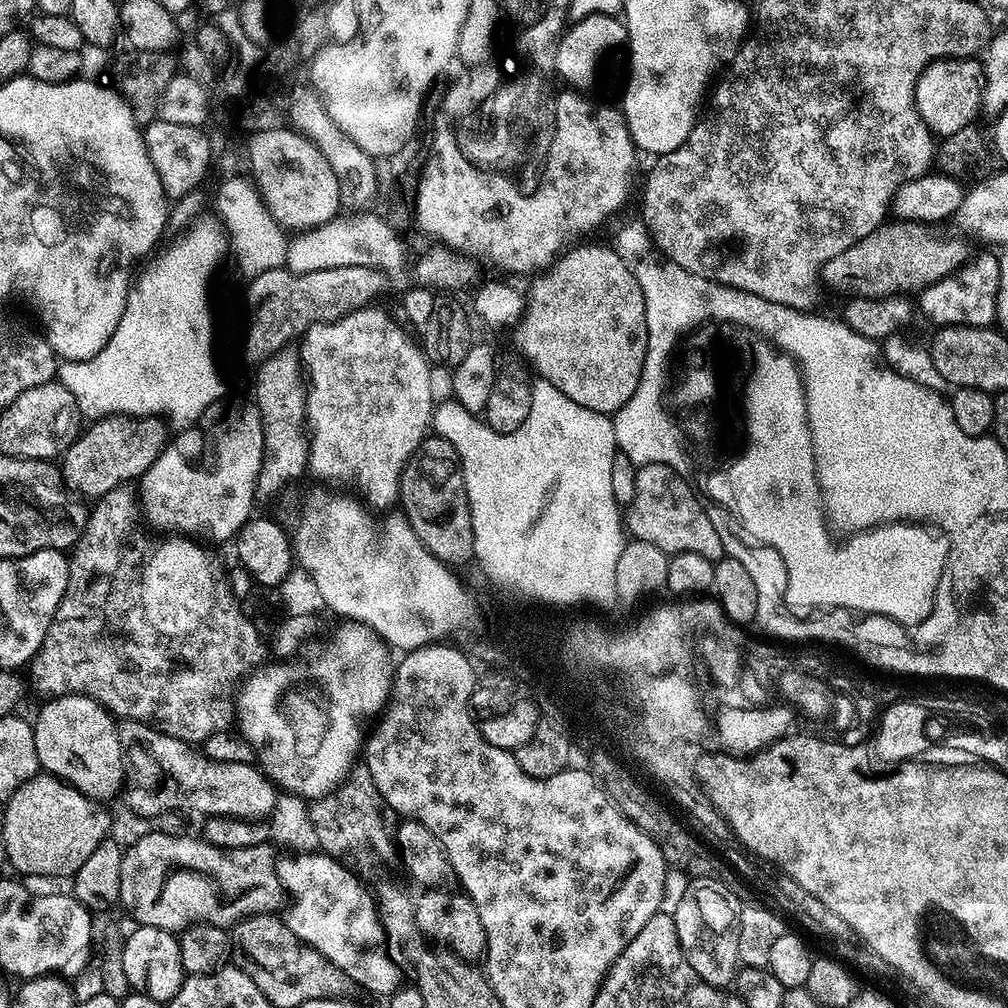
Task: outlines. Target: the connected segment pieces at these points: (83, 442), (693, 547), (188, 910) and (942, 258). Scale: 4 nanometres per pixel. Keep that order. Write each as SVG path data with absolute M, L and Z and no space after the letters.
M101 416L89 424L62 457L65 484L84 498L99 498L110 490L131 485L131 480L139 481L170 439L165 421L157 416Z
M641 464L636 470L634 498L626 506L622 520L633 540L650 542L669 554L693 551L713 562L724 559L725 537L700 505L696 492L684 481L685 477L668 464Z
M154 830L138 842L123 849L121 868L121 890L119 903L137 925L145 924L161 928L173 934L189 928L192 924L213 924L219 928L231 929L247 916L258 916L271 912L279 913L285 907L285 889L276 879L277 857L272 857L265 845L253 848L219 848L203 838L181 834L171 836Z
M893 219L880 224L870 230L866 238L854 242L854 246L842 250L824 264L823 283L825 280L834 291L845 292L845 297L848 298L919 294L934 282L956 271L966 260L963 239L939 240L931 231L931 227L914 221Z

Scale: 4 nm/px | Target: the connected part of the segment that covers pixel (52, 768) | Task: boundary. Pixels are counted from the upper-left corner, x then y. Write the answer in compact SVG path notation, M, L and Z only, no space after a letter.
M54 696L43 701L36 720L32 724L34 730L34 750L38 750L38 762L45 773L57 776L65 784L71 784L84 796L97 802L112 802L121 795L126 784L126 748L122 736L116 733L117 721L111 712L90 699L89 696Z

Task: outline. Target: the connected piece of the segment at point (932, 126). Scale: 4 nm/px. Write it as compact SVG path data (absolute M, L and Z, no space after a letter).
M976 58L935 60L922 70L916 83L916 110L922 122L940 138L971 125L976 120L975 116L981 115L983 99L982 64Z

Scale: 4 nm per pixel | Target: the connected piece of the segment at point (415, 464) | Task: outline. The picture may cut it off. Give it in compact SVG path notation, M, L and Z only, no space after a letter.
M432 434L417 448L400 475L398 504L404 507L408 515L407 527L414 530L430 554L437 556L442 563L457 566L475 557L474 530L464 471L460 468L460 459L450 442Z

